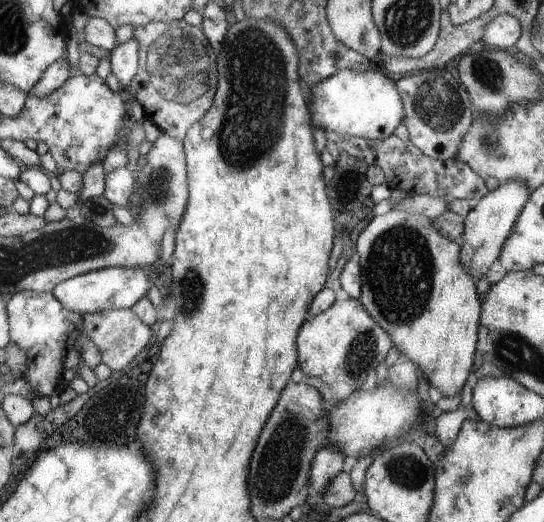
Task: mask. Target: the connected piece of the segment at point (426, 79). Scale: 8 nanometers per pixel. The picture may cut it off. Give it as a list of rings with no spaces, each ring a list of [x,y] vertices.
[[[445,68],[423,69],[423,72],[405,76],[394,82],[395,88],[401,94],[405,115],[403,124],[407,126],[410,141],[418,145],[422,153],[437,160],[455,158],[462,140],[470,129],[473,117],[475,117],[475,104],[468,90],[460,83],[460,80],[451,75]]]

